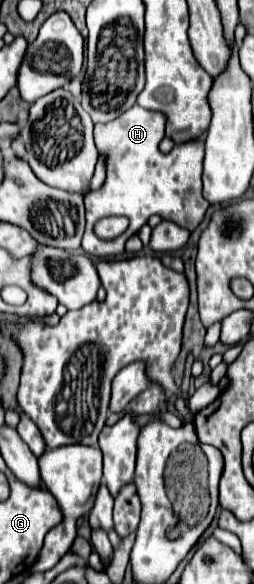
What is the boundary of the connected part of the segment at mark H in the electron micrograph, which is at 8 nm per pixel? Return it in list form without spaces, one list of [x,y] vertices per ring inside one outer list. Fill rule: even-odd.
[[[141,106],[129,108],[125,114],[119,118],[107,122],[107,124],[95,124],[95,146],[101,154],[107,156],[107,180],[103,188],[93,190],[85,196],[85,210],[87,210],[87,226],[85,226],[85,236],[83,236],[83,252],[89,256],[115,256],[121,254],[125,248],[125,242],[129,236],[137,234],[141,226],[149,220],[149,216],[159,214],[165,220],[173,220],[179,226],[187,228],[193,232],[201,220],[205,218],[207,212],[207,200],[199,194],[201,190],[201,172],[203,172],[203,142],[185,142],[177,144],[169,154],[159,152],[159,142],[163,140],[163,130],[165,130],[165,118],[161,112],[145,110]],[[105,216],[125,216],[129,218],[129,228],[115,240],[99,240],[93,232],[93,226],[97,220]]]

